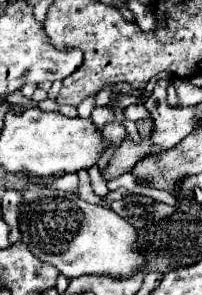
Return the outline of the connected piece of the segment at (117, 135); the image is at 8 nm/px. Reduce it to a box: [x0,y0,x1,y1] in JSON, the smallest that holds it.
[98,121,126,171]

